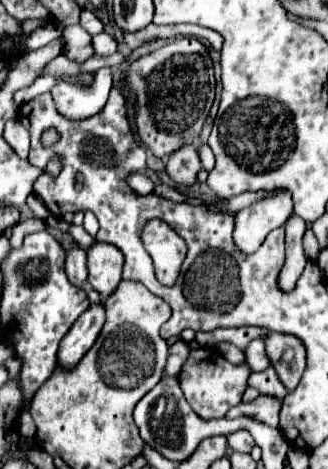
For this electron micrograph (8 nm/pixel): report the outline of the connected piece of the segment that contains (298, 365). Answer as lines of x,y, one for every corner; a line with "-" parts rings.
270,332
266,338
266,352
280,382
286,386
286,390
294,390
306,368
304,342
296,336

